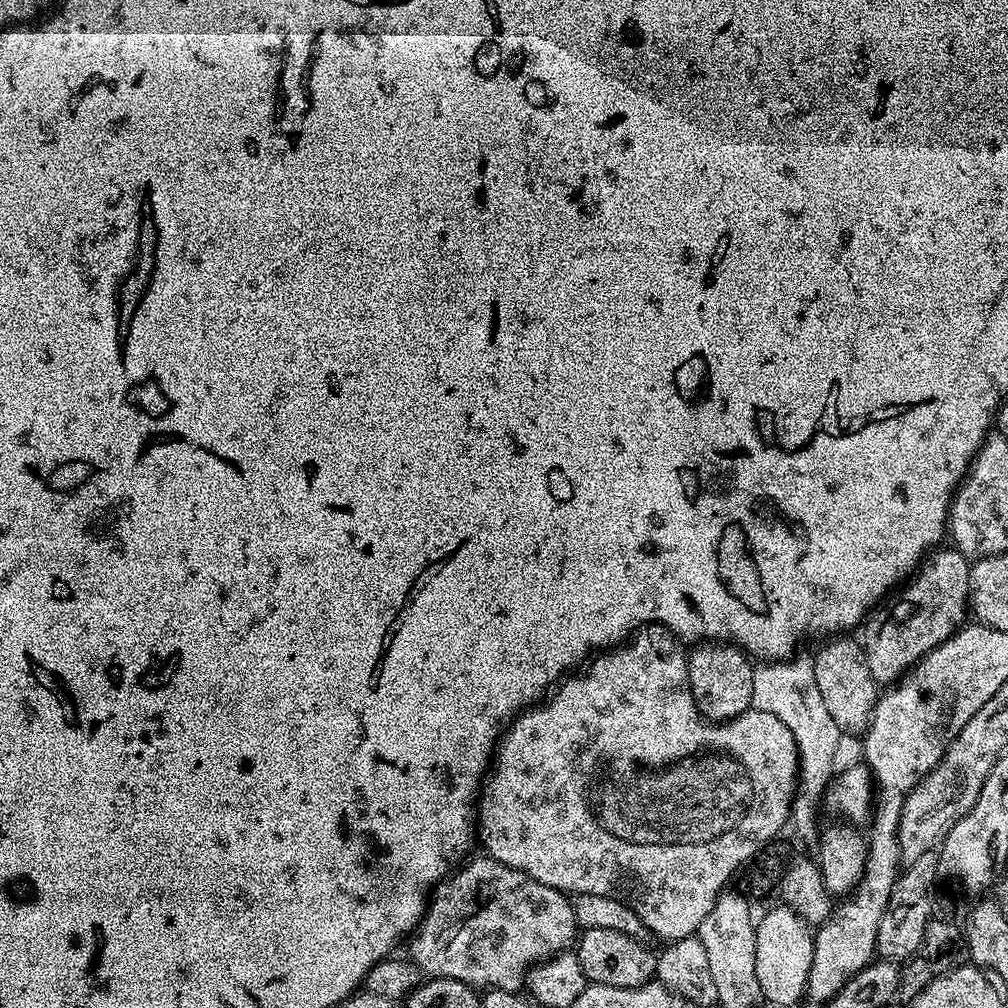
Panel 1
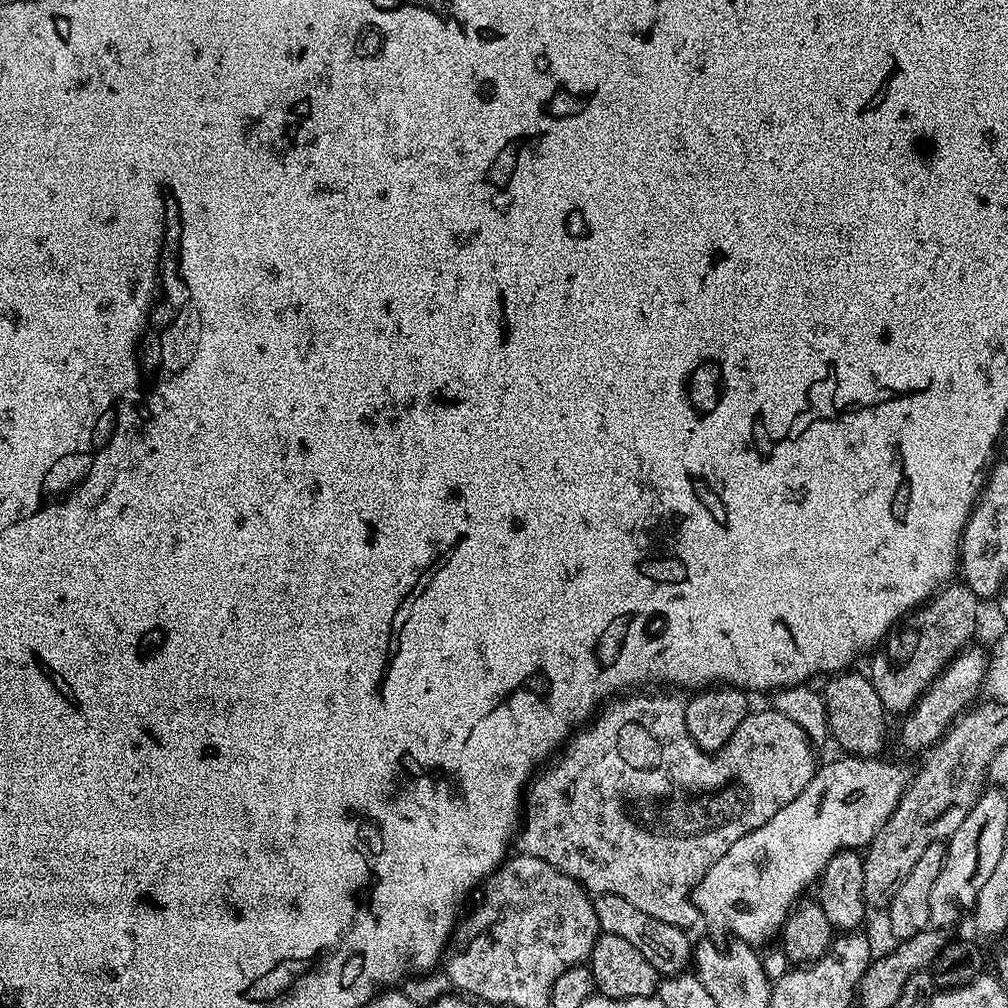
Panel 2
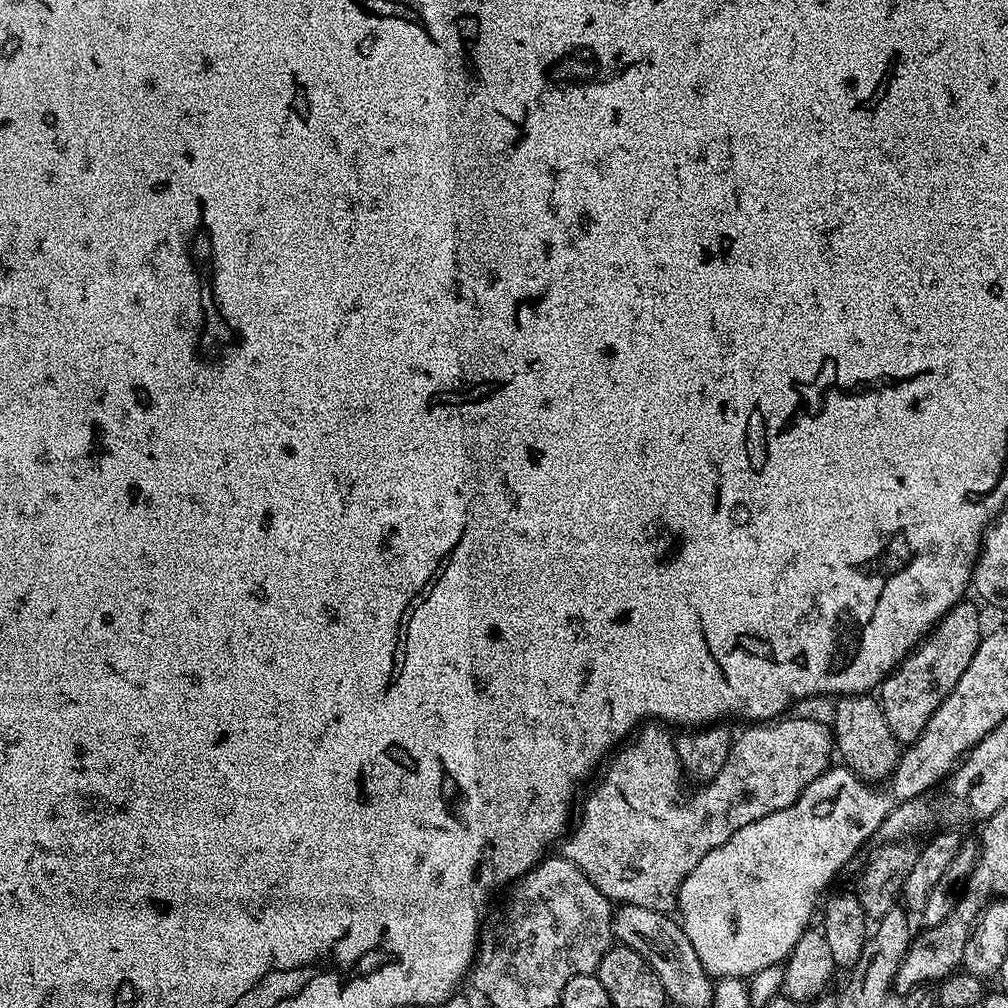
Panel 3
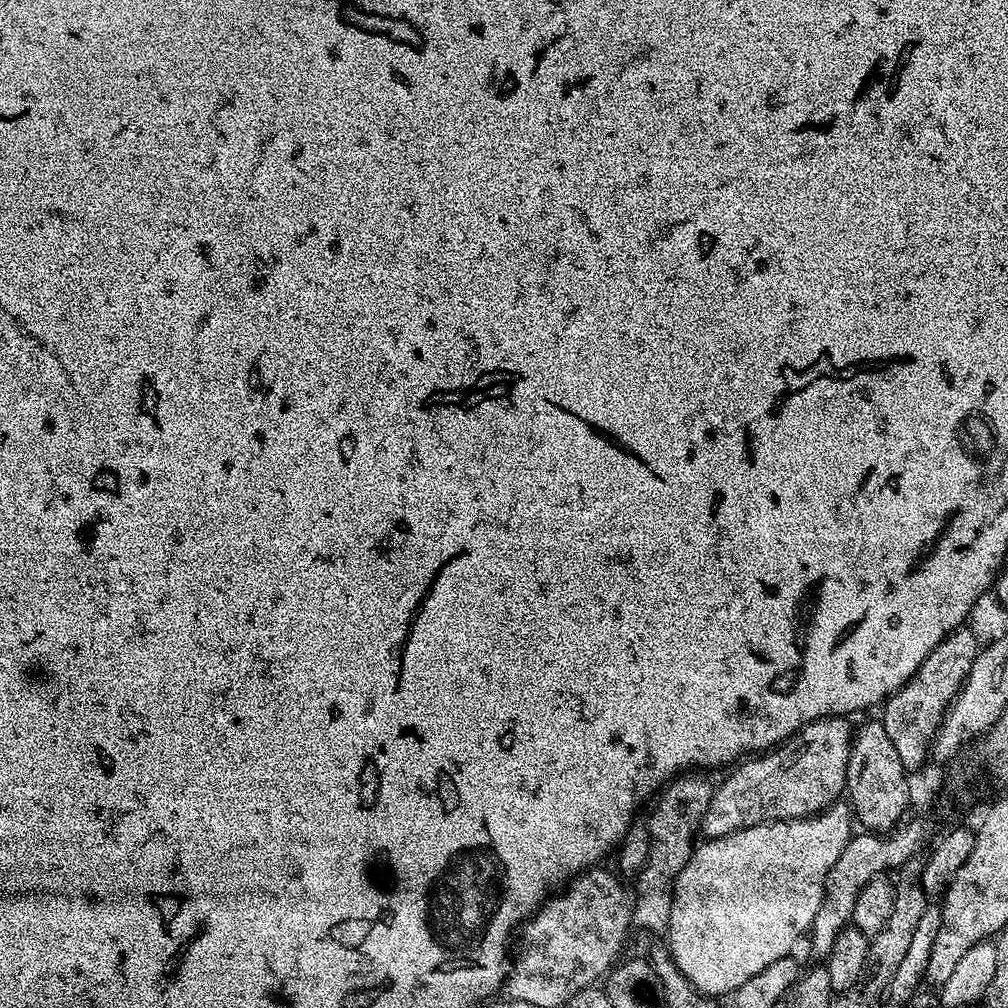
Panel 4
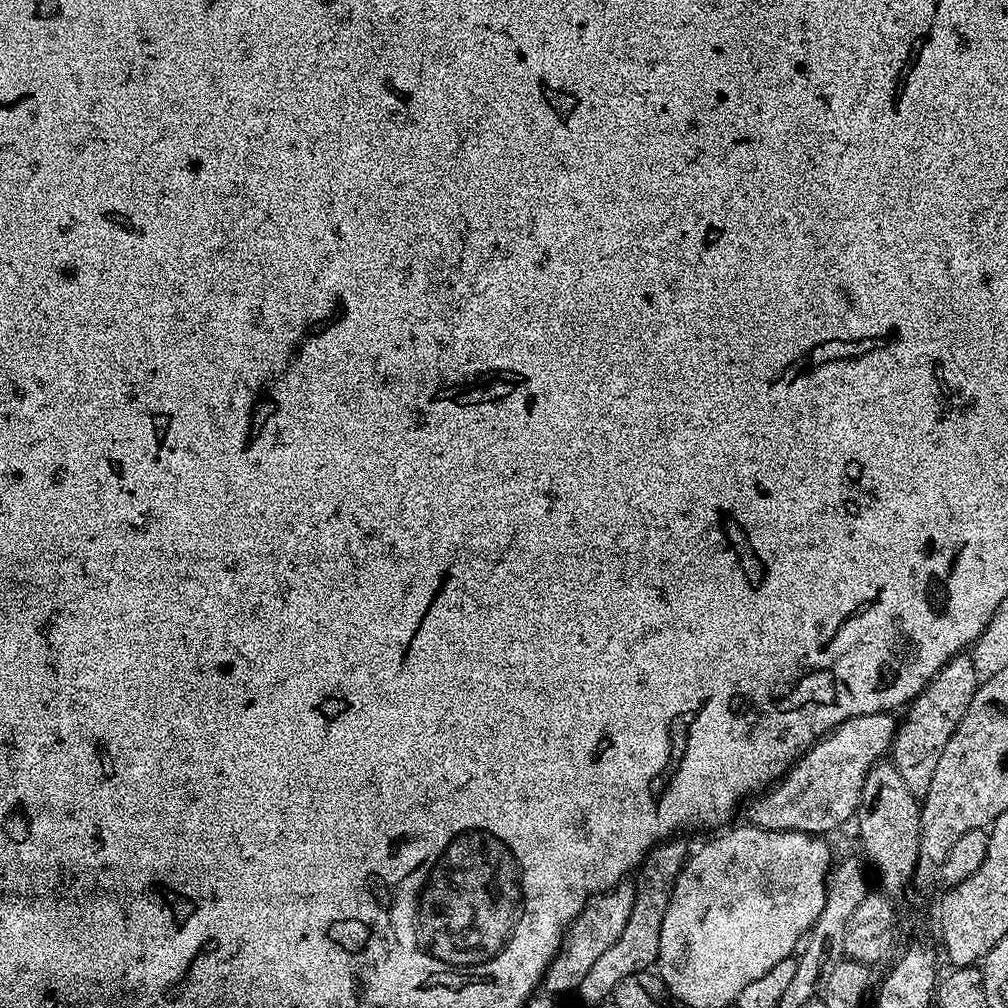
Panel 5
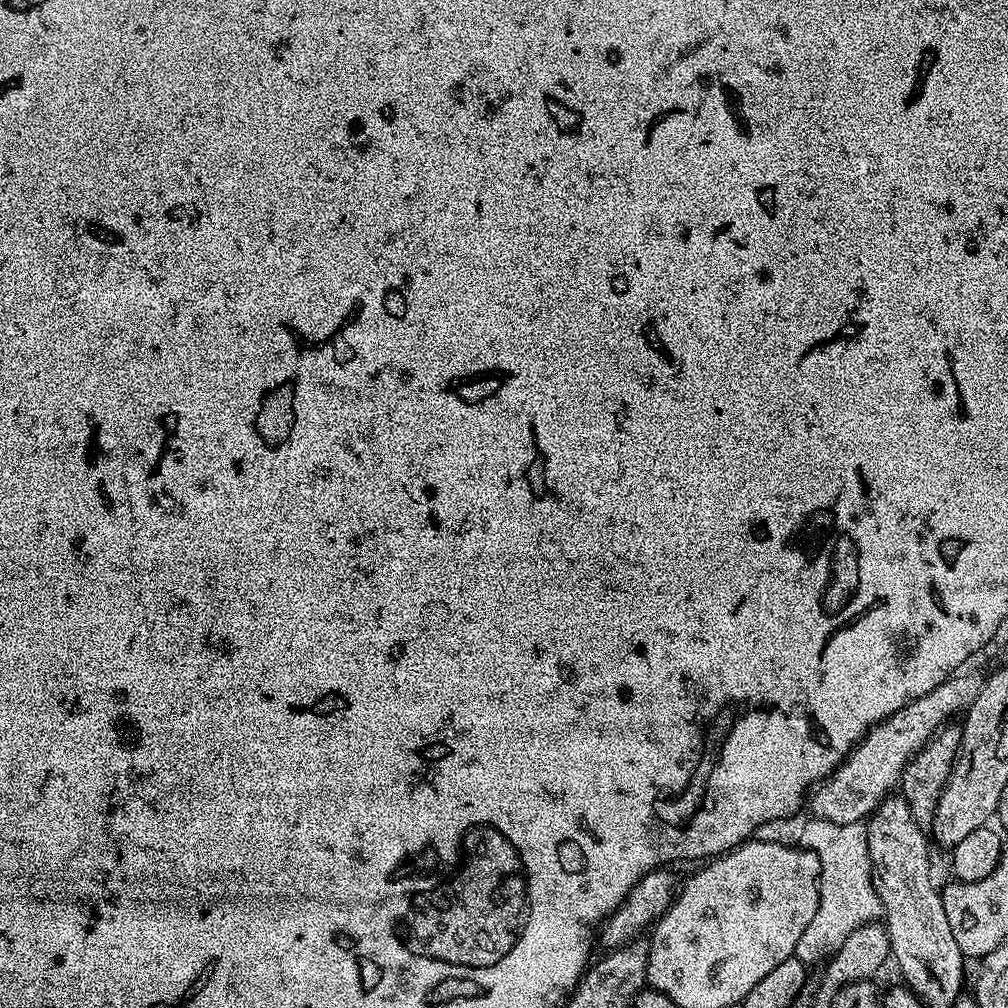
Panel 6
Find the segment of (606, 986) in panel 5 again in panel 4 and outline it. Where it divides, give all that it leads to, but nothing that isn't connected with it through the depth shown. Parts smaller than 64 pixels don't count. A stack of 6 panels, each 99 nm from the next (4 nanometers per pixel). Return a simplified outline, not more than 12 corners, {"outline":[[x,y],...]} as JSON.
{"outline":[[714,780],[668,781],[634,876],[633,929],[663,933],[678,874],[712,801]]}

